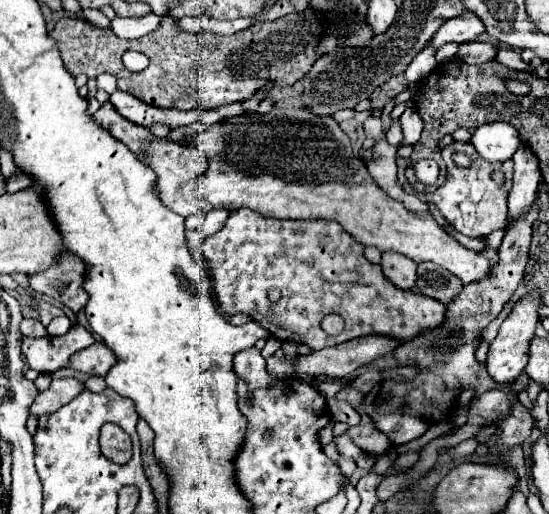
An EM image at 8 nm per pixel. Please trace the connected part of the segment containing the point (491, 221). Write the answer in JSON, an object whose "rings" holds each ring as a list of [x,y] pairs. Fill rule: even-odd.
{"rings":[[[452,141],[448,147],[442,149],[442,157],[446,163],[446,183],[442,187],[438,187],[434,193],[430,193],[430,201],[436,203],[436,207],[440,209],[440,213],[444,215],[444,219],[462,235],[472,237],[472,239],[486,239],[492,231],[504,229],[506,221],[508,221],[508,207],[506,207],[506,195],[508,195],[508,187],[512,185],[512,161],[504,161],[502,165],[494,165],[488,161],[480,161],[476,159],[476,149],[472,143],[462,143],[462,141]],[[464,151],[474,159],[474,165],[468,169],[458,169],[452,161],[452,155]],[[502,167],[506,183],[504,185],[496,185],[490,179],[492,169]]]}

